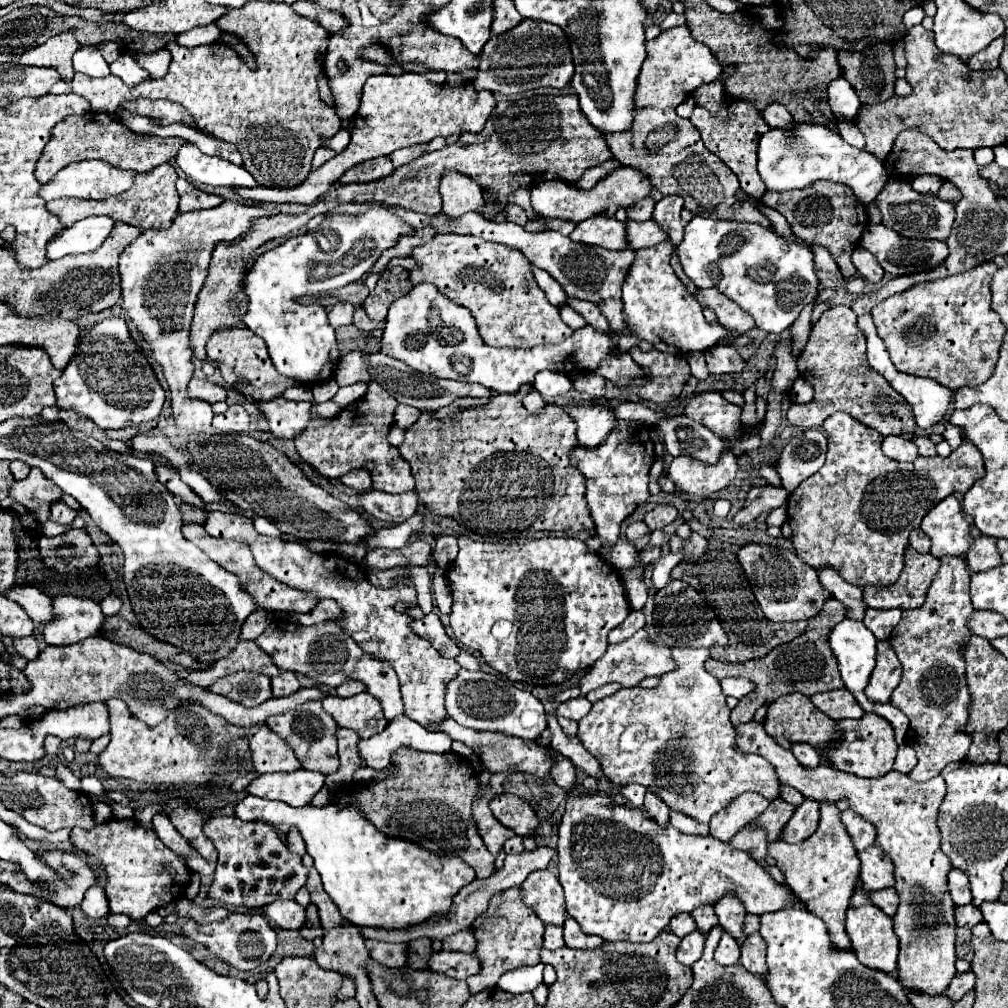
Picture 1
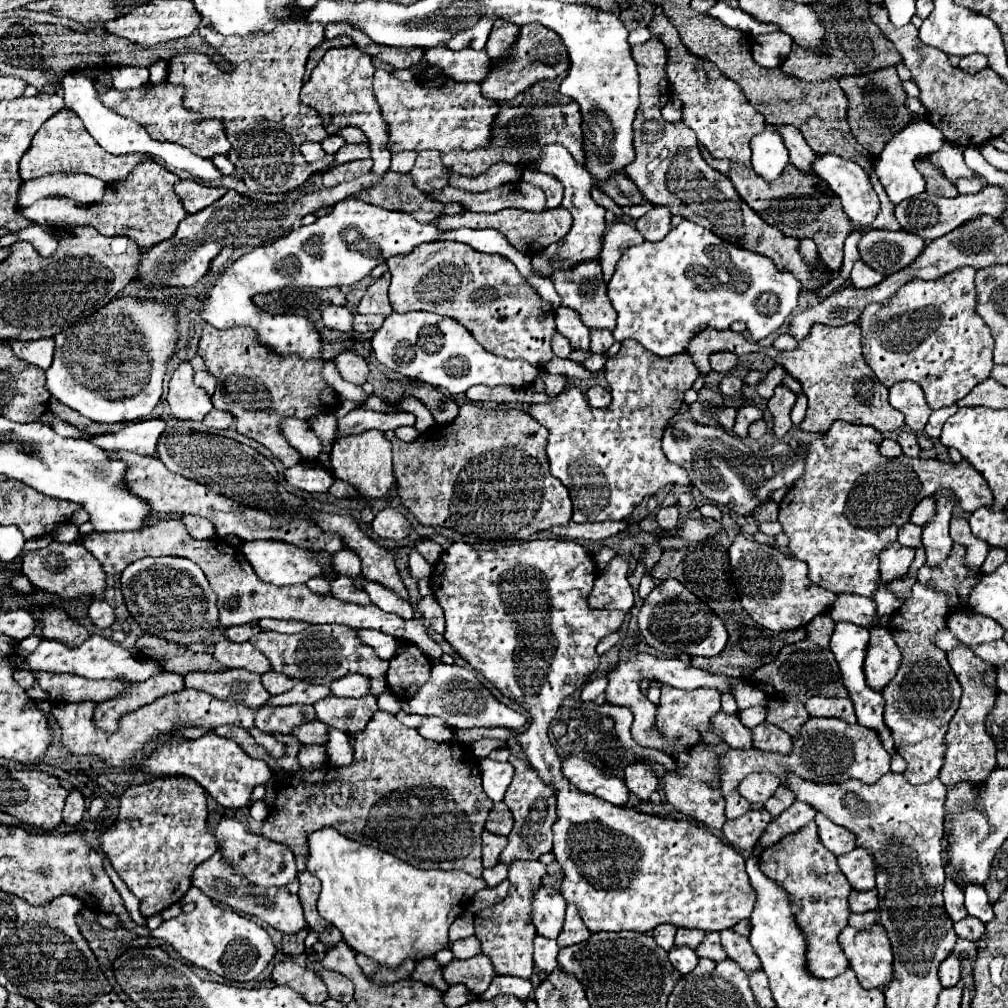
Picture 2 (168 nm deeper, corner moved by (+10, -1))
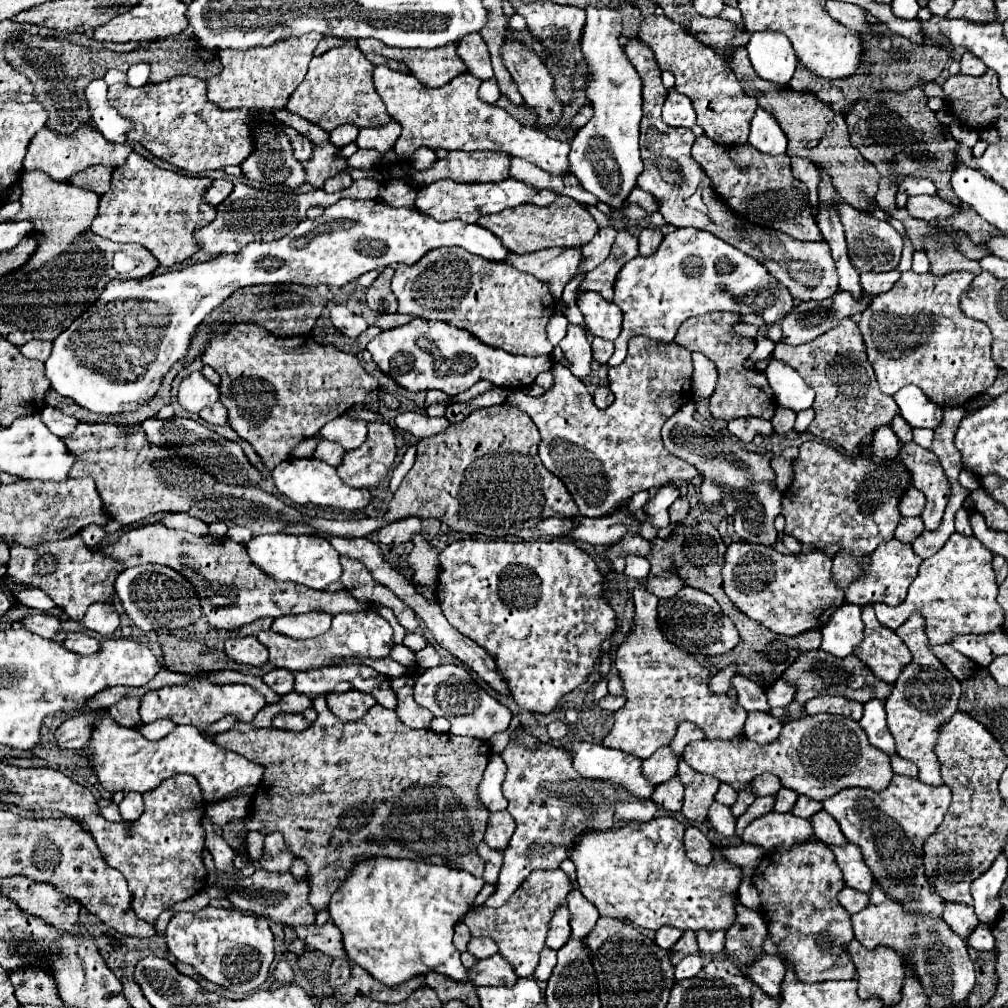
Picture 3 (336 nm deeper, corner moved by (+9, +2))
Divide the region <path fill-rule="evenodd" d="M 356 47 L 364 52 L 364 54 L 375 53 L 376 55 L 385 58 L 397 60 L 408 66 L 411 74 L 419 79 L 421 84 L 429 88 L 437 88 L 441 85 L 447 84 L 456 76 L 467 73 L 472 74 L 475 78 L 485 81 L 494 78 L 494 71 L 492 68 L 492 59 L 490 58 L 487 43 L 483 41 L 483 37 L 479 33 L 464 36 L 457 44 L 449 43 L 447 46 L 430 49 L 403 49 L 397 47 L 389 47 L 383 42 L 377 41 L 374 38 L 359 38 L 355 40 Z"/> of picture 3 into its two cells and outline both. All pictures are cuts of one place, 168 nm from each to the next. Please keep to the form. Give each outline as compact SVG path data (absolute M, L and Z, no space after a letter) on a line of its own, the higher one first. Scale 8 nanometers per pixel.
M479 33L464 36L457 43L456 51L465 63L467 73L482 81L494 78L489 49Z
M359 38L355 40L355 45L364 54L374 52L376 55L402 62L421 84L429 88L447 84L466 71L465 63L457 54L456 43L440 48L403 49L389 47L374 38Z

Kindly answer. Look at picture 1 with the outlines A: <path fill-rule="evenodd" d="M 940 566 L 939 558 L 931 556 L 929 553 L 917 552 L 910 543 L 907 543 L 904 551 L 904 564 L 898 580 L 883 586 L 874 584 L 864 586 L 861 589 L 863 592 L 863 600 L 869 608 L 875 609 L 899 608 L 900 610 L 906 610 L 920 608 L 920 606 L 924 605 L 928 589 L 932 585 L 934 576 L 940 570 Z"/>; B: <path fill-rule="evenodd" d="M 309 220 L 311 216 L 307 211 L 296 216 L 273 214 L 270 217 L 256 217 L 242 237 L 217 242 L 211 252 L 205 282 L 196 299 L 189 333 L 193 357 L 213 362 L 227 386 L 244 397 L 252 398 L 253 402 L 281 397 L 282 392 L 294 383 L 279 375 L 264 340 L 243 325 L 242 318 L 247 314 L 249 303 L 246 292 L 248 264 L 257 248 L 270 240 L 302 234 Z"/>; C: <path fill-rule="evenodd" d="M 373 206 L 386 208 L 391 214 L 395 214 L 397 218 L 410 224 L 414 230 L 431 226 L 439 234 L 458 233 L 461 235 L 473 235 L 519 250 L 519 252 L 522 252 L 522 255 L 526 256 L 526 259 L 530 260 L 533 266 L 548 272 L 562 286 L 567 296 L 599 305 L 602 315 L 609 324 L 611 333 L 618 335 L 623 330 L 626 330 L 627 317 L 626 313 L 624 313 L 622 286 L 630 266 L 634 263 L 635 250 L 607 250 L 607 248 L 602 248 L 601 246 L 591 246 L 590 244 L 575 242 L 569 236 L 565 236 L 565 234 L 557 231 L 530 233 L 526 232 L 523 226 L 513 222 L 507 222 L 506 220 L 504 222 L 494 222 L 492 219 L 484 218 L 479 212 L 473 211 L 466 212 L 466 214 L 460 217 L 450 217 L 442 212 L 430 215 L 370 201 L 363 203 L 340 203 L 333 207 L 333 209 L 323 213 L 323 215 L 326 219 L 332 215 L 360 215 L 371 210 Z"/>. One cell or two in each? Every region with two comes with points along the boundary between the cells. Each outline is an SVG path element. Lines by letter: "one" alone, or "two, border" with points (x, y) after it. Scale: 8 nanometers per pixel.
A: one
B: two, border (243, 326), (218, 329), (205, 343), (205, 354), (208, 359)
C: one

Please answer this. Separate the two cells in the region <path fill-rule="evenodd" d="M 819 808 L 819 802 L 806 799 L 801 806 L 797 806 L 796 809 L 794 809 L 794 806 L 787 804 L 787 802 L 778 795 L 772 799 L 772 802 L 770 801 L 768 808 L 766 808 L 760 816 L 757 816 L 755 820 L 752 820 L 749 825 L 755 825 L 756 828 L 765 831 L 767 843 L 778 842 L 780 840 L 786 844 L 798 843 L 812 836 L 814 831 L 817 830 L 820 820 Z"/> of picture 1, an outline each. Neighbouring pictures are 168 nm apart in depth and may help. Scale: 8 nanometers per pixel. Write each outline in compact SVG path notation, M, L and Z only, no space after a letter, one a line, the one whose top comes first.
M778 795L772 799L772 802L770 801L768 808L749 825L755 825L756 828L765 831L767 843L778 842L782 840L782 830L788 824L788 820L792 818L794 811L794 806L787 804Z
M806 799L801 806L797 806L792 818L782 830L782 841L786 844L798 843L814 834L820 820L820 805L811 799Z

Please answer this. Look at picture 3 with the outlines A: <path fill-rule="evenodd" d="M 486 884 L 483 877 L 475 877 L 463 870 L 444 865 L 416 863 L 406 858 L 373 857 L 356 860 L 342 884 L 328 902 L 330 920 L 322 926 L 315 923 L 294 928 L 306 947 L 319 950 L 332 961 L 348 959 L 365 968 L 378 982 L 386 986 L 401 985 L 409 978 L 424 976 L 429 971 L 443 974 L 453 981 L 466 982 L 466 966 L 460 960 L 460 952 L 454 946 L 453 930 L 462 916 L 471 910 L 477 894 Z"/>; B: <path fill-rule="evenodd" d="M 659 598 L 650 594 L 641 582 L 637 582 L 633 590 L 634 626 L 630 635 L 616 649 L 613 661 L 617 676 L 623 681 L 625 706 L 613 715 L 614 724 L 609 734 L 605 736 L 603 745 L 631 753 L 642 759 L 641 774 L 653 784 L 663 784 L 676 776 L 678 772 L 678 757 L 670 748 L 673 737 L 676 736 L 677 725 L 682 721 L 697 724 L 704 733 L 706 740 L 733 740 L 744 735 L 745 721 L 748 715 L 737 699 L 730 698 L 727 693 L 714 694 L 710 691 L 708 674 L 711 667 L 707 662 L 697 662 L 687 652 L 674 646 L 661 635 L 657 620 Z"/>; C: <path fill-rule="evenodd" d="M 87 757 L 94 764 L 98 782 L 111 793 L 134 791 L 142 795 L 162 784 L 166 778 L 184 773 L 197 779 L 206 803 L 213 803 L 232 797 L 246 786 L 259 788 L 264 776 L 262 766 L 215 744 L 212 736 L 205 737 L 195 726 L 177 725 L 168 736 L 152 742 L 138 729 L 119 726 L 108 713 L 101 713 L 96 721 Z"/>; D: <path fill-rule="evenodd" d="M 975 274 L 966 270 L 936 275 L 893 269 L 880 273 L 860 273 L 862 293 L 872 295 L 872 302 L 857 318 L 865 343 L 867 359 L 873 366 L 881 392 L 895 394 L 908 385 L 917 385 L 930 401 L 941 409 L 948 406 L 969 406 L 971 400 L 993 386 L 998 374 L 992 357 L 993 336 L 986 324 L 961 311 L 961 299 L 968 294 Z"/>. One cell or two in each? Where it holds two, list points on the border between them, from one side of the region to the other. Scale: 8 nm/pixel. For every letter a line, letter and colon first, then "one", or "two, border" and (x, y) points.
A: two, border (331, 919), (340, 932), (344, 947), (343, 951), (348, 958)
B: two, border (669, 746), (663, 745), (642, 759)
C: one
D: two, border (901, 272), (890, 289), (886, 289), (872, 297)

